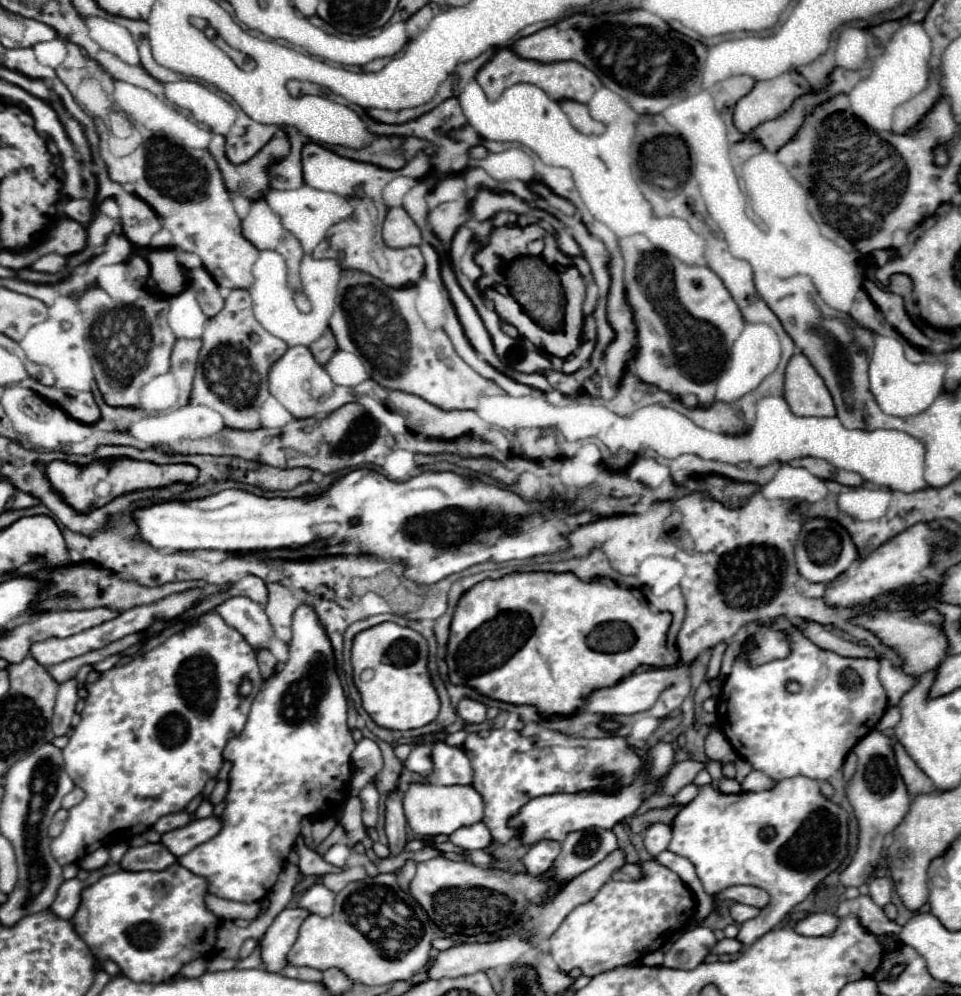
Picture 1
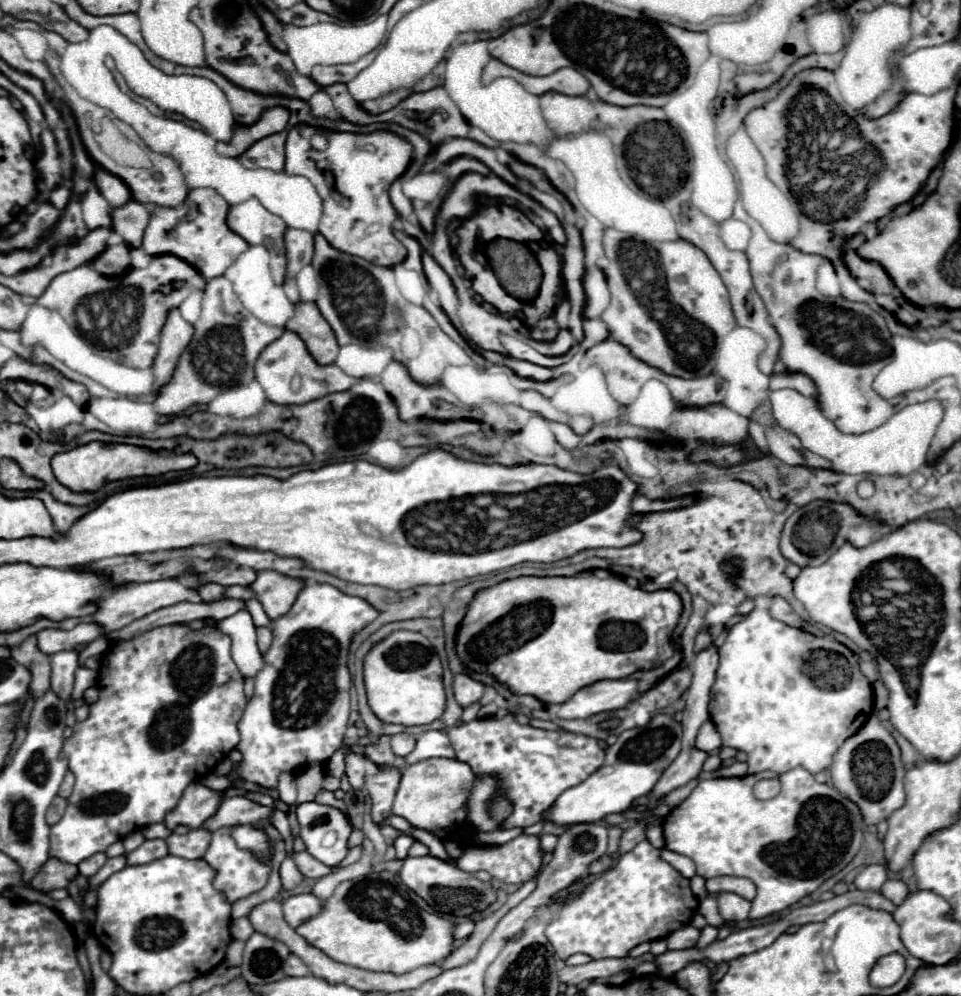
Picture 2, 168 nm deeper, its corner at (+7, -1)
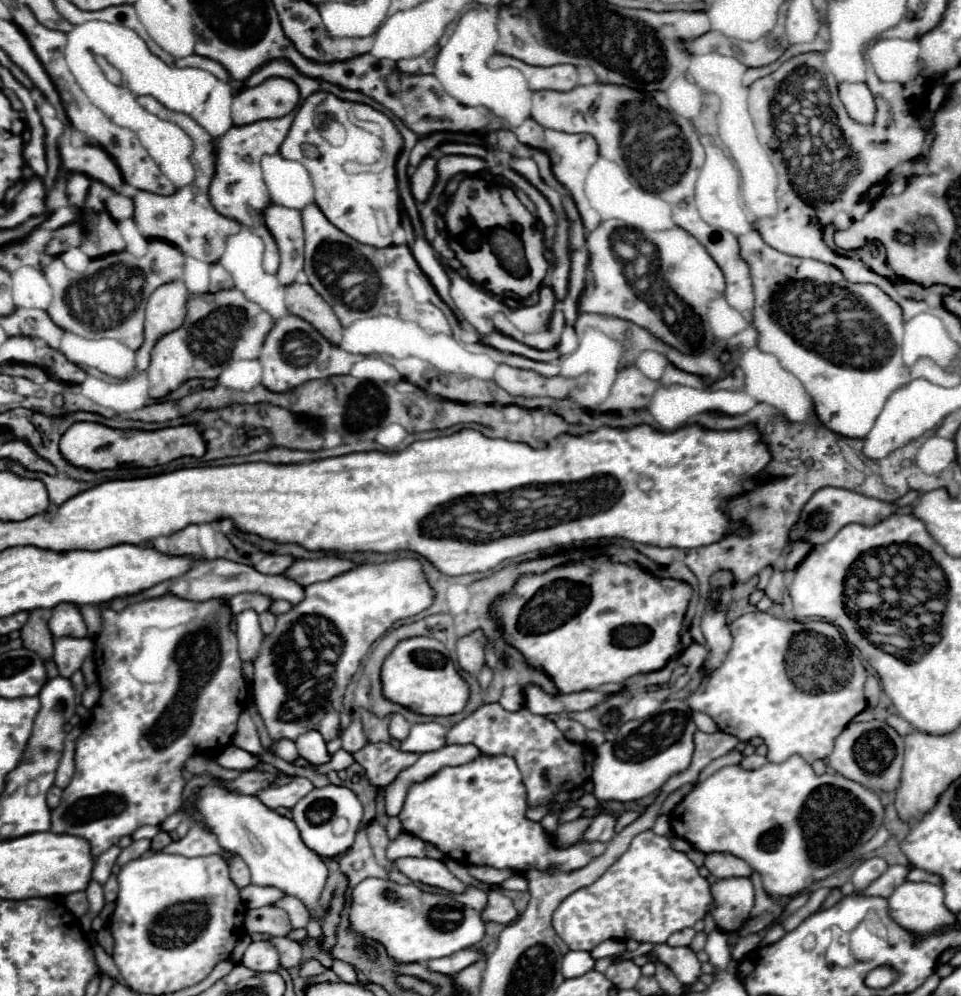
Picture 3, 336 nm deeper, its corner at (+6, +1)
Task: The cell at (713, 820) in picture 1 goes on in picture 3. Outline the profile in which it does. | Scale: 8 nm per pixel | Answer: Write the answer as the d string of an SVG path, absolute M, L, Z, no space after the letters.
M791 756L781 764L767 762L757 770L745 770L739 764L725 766L699 782L671 814L671 828L677 836L685 838L697 850L729 850L745 860L763 878L769 896L795 896L809 888L813 882L823 880L839 870L853 858L865 842L881 828L885 806L871 788L853 782L841 774L815 774L811 764L801 756Z

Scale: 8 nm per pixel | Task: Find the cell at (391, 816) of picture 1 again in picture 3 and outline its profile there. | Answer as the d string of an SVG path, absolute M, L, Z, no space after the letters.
M367 742L361 750L353 754L353 758L367 770L367 776L373 784L385 788L401 770L405 770L405 766L417 762L419 754L397 750L389 742Z

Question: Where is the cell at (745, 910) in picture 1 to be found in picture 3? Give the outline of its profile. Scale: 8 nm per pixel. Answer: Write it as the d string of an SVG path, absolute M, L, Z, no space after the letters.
M723 878L711 884L717 902L711 912L717 928L723 932L737 932L751 916L755 904L755 890L751 878Z

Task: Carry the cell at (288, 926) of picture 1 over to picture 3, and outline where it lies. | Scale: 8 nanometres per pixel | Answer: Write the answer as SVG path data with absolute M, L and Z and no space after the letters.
M253 942L245 950L243 964L257 972L275 972L279 968L279 954L271 942Z

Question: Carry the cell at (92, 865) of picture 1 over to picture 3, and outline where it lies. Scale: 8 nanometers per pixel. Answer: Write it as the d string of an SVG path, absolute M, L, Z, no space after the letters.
M111 846L105 854L101 854L101 856L95 860L95 870L93 870L93 872L95 872L95 880L97 880L99 884L105 884L107 878L111 876L111 868L113 868L113 864L115 864L119 852L121 852L119 846Z

